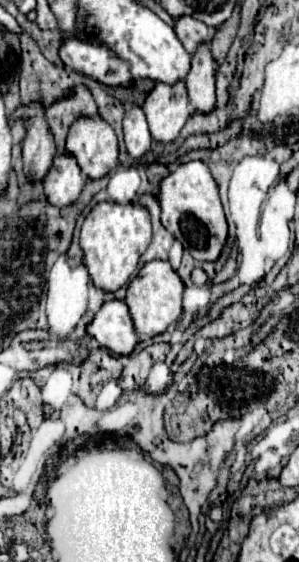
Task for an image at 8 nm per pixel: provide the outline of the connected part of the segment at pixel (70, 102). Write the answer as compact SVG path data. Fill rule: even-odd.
M76 84L72 88L72 94L62 96L58 100L54 100L48 108L46 108L46 116L48 116L48 126L50 132L54 134L58 152L64 152L64 138L68 132L68 126L76 120L76 116L86 114L86 116L98 116L94 98L90 94L90 90L84 84Z

